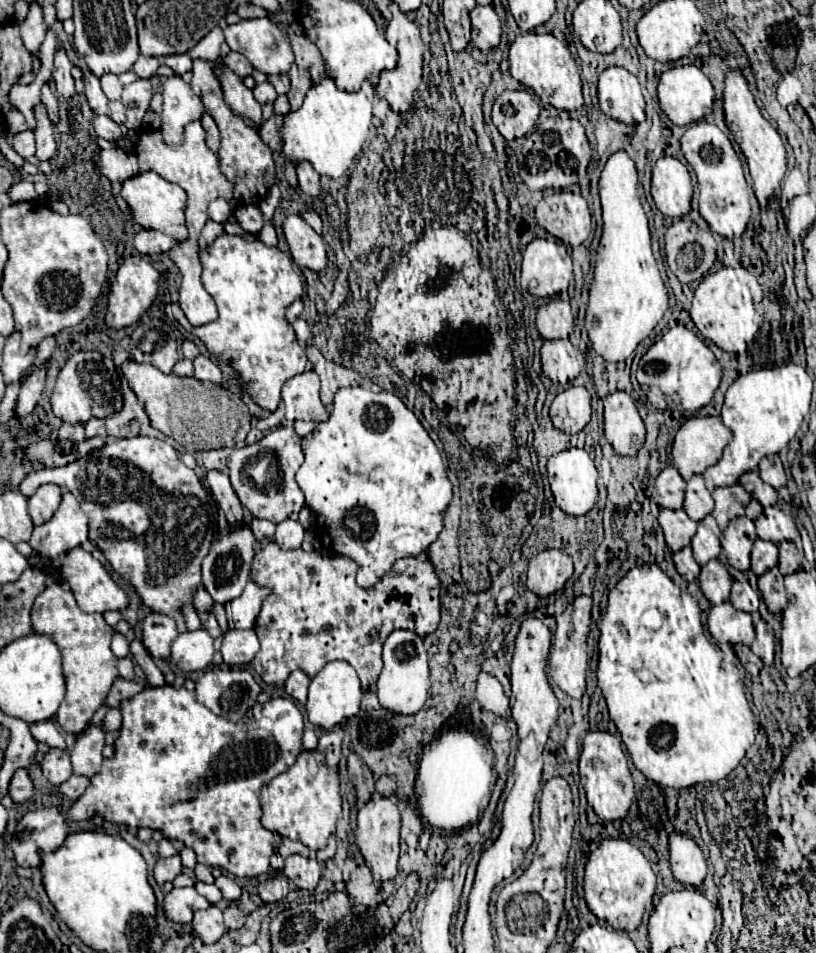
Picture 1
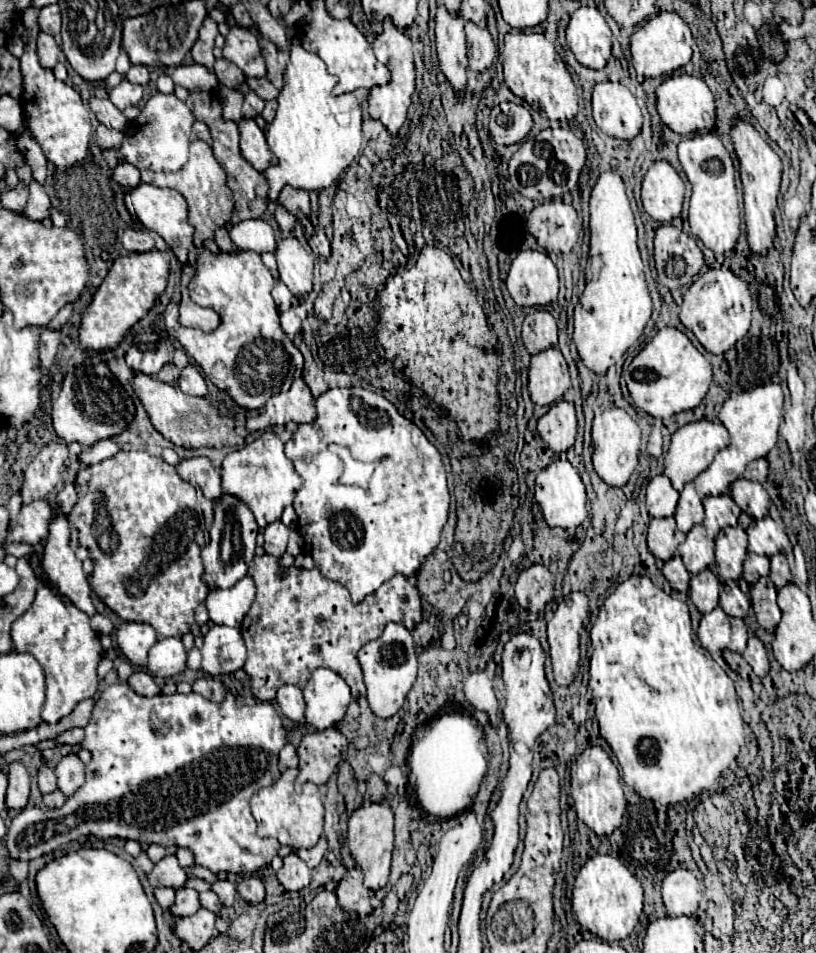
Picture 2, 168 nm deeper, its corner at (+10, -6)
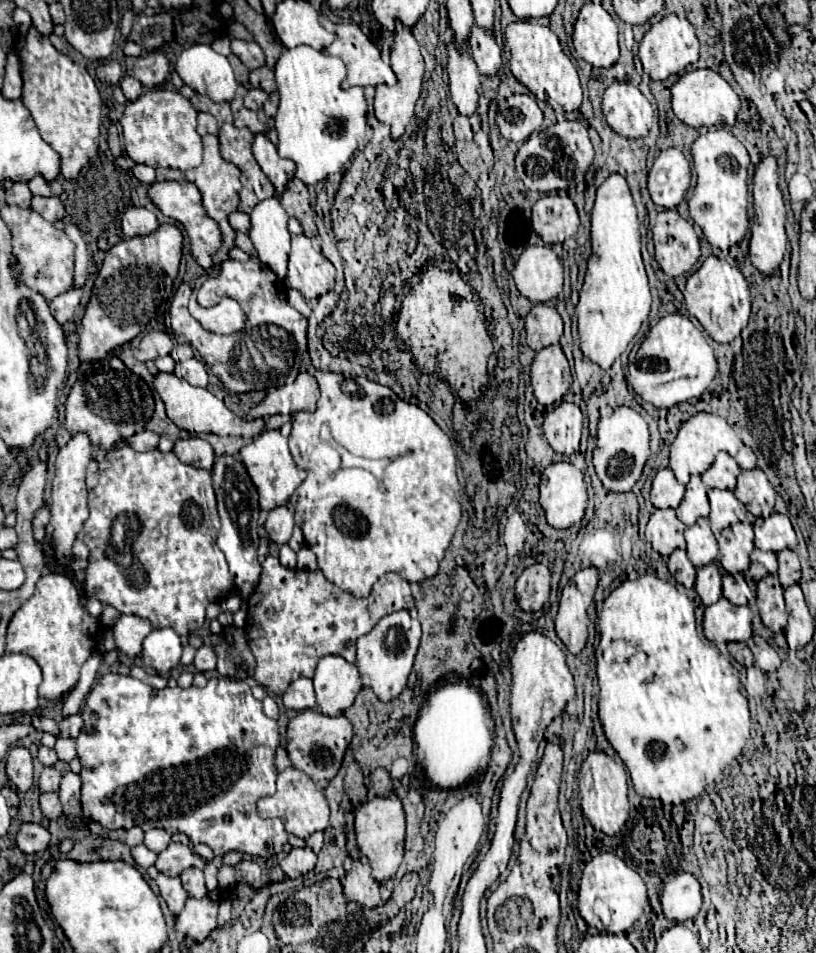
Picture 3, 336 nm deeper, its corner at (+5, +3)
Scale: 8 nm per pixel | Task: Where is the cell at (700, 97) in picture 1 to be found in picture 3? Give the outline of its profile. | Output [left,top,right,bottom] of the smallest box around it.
[671,68,739,126]

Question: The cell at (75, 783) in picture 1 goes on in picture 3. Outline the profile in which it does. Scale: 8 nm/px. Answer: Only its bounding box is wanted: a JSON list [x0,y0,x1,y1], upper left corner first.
[41,792,63,818]

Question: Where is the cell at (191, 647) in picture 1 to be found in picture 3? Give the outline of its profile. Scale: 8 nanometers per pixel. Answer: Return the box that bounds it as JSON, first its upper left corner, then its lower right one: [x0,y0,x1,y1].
[143,628,181,674]

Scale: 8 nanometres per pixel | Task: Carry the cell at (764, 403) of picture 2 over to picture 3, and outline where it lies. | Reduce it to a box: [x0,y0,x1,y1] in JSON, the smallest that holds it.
[701,452,741,490]

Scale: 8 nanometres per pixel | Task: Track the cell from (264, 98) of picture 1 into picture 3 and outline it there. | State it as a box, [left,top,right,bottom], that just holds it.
[245,88,269,110]

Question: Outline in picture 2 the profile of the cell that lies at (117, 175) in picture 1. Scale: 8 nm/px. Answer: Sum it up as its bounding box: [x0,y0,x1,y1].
[114,163,140,187]

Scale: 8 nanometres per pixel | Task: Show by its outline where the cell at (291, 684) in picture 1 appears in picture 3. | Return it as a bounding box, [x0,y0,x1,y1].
[283,678,315,710]

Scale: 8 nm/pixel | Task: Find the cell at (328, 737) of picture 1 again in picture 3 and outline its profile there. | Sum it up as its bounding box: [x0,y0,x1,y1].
[287,710,353,788]

